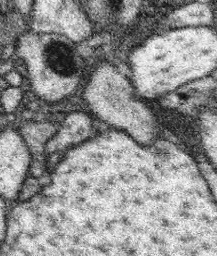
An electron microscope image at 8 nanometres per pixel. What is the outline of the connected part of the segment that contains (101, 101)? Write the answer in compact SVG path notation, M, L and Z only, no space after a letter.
M98 64L91 69L87 78L88 80L85 79L82 90L80 90L82 99L90 104L90 110L100 120L110 124L110 128L125 130L130 137L135 138L135 141L142 145L150 145L150 142L153 142L154 138L160 134L154 112L148 106L144 106L141 100L134 98L134 89L128 77L116 68L110 68L110 66L100 68Z

